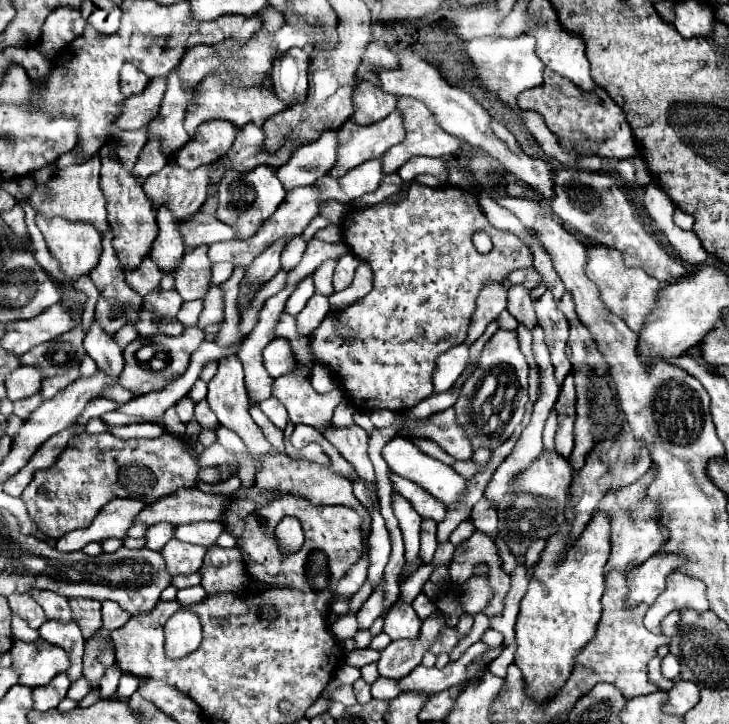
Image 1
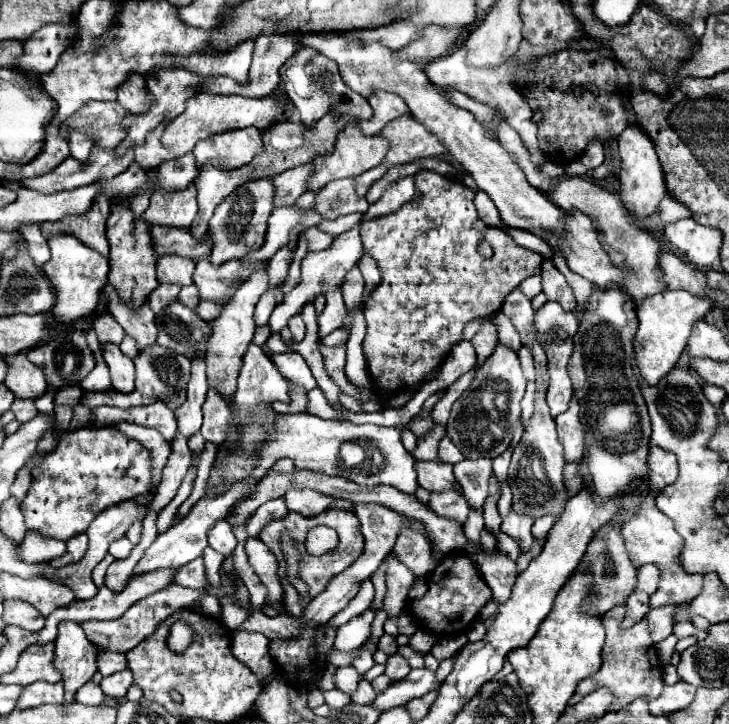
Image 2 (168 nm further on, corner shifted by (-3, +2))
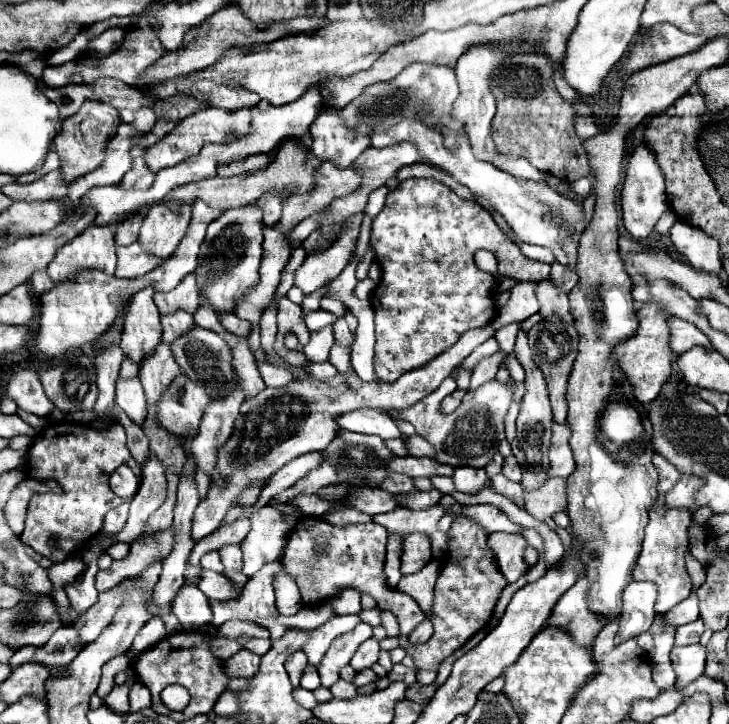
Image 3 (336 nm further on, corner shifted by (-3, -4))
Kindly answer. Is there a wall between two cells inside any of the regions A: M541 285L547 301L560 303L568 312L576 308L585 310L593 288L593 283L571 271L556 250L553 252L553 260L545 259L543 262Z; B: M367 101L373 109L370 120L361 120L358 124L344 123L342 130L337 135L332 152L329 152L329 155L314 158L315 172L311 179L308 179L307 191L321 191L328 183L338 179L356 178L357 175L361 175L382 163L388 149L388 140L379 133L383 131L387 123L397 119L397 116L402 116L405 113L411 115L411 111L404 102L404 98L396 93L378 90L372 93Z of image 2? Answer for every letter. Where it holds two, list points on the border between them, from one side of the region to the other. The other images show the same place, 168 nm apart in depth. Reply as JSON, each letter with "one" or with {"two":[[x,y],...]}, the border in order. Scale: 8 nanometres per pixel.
{"A":{"two":[[553,260],[555,268],[565,278],[571,289],[577,307]]},"B":{"two":[[358,124],[358,127],[365,134],[378,134]]}}

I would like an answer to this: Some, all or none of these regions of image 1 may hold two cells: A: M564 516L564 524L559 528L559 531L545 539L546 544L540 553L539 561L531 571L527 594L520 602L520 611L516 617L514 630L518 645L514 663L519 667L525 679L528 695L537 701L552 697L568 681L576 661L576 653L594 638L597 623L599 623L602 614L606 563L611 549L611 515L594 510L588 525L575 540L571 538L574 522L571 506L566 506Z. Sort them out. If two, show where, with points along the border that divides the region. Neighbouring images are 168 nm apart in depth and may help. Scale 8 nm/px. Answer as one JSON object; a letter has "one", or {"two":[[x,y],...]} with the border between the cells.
{"A":"one"}

